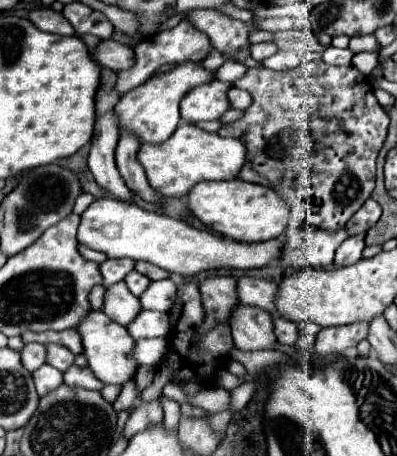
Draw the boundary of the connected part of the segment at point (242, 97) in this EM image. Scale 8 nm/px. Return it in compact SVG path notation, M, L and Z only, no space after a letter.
M231 88L227 96L229 96L231 108L235 108L235 110L247 110L251 106L251 94L241 88Z

